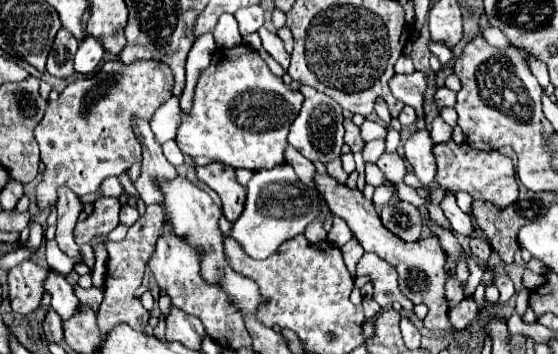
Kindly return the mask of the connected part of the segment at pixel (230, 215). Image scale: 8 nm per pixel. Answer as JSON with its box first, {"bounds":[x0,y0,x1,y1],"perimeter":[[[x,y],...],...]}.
{"bounds":[196,163,246,221],"perimeter":[[[210,163],[204,167],[196,167],[196,177],[218,193],[218,197],[222,199],[224,217],[228,221],[236,221],[240,211],[244,209],[244,191],[246,189],[242,185],[238,185],[234,167],[228,167],[222,163]]]}

